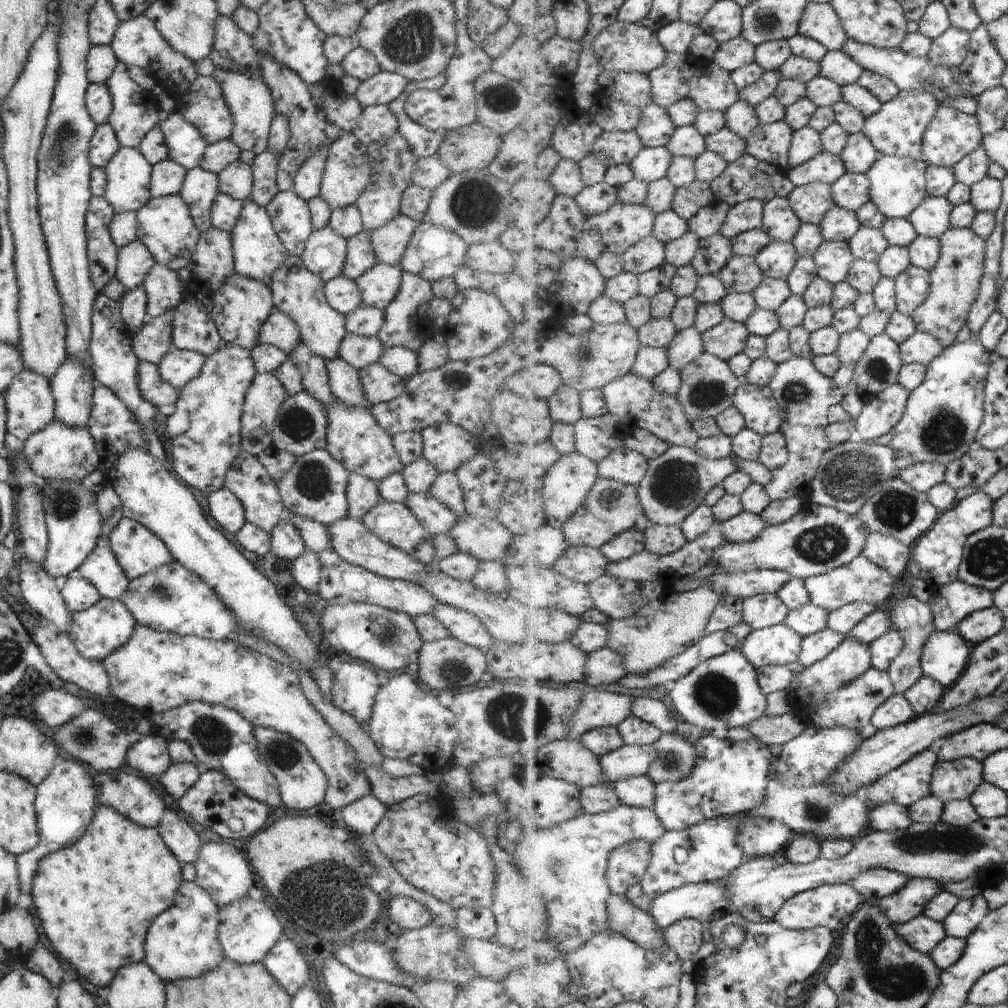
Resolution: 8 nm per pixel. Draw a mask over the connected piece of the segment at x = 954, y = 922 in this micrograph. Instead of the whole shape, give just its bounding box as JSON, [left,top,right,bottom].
[944,894,991,939]

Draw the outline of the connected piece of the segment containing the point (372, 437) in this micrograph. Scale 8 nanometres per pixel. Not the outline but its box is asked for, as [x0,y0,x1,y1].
[324,401,404,483]

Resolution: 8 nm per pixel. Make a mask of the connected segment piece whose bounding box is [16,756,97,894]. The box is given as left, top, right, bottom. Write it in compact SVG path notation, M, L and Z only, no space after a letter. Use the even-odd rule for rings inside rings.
M61 756L59 763L49 772L42 784L37 786L34 801L35 813L38 821L39 843L36 848L16 857L19 885L22 894L31 894L32 885L37 875L39 860L48 854L74 844L84 836L88 825L94 818L96 789L91 772L82 763L71 757Z

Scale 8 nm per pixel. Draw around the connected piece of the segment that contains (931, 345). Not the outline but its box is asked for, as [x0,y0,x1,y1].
[901,330,946,367]

